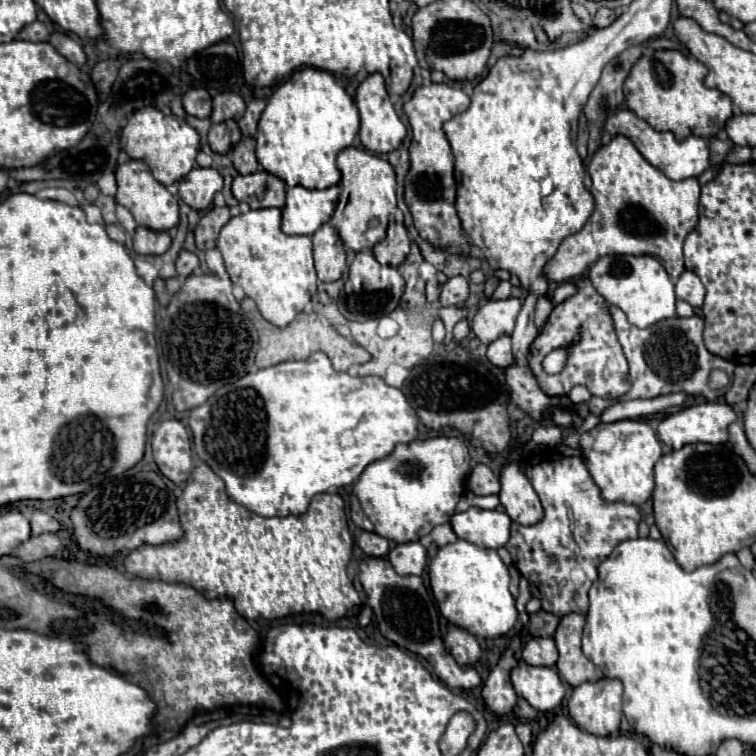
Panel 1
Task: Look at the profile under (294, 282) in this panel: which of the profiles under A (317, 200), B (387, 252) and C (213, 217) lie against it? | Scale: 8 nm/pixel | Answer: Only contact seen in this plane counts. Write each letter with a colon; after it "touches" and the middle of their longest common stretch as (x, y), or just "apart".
A: touches (288, 233)
B: apart
C: touches (221, 230)

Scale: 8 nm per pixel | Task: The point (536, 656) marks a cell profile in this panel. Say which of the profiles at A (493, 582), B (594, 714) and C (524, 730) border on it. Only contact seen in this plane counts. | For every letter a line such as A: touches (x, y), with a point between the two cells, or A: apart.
A: apart
B: apart
C: apart

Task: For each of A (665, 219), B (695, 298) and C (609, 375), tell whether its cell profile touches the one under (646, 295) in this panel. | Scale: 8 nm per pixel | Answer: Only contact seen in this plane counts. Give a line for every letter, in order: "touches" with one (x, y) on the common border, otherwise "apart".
A: touches (636, 255)
B: touches (674, 291)
C: touches (597, 290)

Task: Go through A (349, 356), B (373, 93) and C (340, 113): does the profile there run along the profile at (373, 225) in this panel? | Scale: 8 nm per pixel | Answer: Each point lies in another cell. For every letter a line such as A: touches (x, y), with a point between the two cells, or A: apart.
A: apart
B: touches (370, 151)
C: touches (337, 156)

